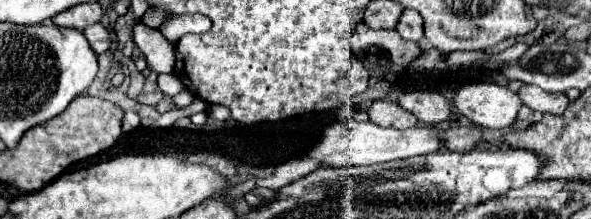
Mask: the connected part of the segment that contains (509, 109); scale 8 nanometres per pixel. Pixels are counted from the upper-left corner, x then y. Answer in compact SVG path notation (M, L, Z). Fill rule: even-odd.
M496 83L464 85L456 97L454 107L474 125L488 129L506 129L516 121L522 107L518 93Z

